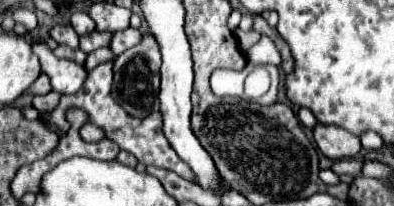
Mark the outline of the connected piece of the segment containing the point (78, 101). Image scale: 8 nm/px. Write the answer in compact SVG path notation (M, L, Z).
M102 63L98 65L96 69L88 71L88 79L84 81L84 87L74 93L74 95L62 95L58 107L50 113L50 121L62 131L66 133L70 129L70 123L66 119L66 111L68 109L82 109L86 115L88 115L88 123L100 127L106 135L106 139L118 143L120 149L132 153L140 163L144 165L156 165L156 167L164 167L164 169L170 169L174 173L178 173L180 177L188 179L188 181L194 181L194 175L190 171L190 167L186 163L182 163L182 159L172 151L170 143L164 139L164 133L162 133L162 119L160 119L160 113L150 113L148 117L144 119L138 119L138 117L132 117L128 115L124 109L120 109L120 105L112 99L110 95L110 89L112 89L112 63Z

